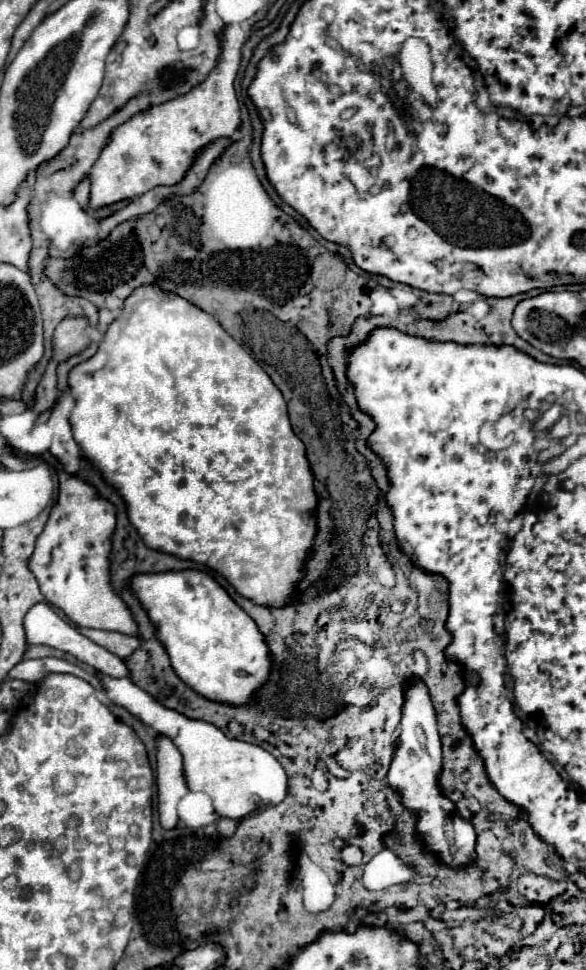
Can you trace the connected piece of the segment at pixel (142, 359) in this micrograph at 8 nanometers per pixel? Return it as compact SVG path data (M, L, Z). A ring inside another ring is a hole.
M154 285L138 287L138 291L134 291L134 295L126 299L124 309L116 315L114 323L106 331L98 353L90 361L74 367L68 381L76 397L76 405L70 415L74 439L82 447L84 455L92 461L92 465L102 473L102 477L124 497L130 521L148 547L180 559L208 565L210 569L220 573L242 597L258 605L284 607L294 601L298 583L306 575L306 559L318 531L318 493L314 489L314 473L306 457L306 445L294 433L286 401L270 375L252 359L252 355L240 343L236 343L222 329L222 325L210 313L194 307L190 301L178 295L166 295Z

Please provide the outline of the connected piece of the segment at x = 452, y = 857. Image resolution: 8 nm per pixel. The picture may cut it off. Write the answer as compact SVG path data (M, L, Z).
M414 679L406 691L406 703L402 711L402 733L394 751L394 761L388 771L388 785L402 795L402 803L418 813L418 833L426 843L426 849L436 851L446 865L462 865L474 861L476 833L470 823L458 817L450 799L442 797L438 787L438 775L442 767L440 737L436 729L436 713L430 703L430 695L422 681Z

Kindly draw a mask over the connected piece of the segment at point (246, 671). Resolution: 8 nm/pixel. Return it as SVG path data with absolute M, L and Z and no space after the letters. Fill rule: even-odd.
M168 571L162 575L134 575L130 587L138 595L140 603L148 611L152 623L158 627L158 639L164 643L176 675L198 695L210 701L222 701L230 705L246 705L252 701L270 679L274 671L274 657L266 645L266 637L250 615L246 615L230 595L204 571Z

